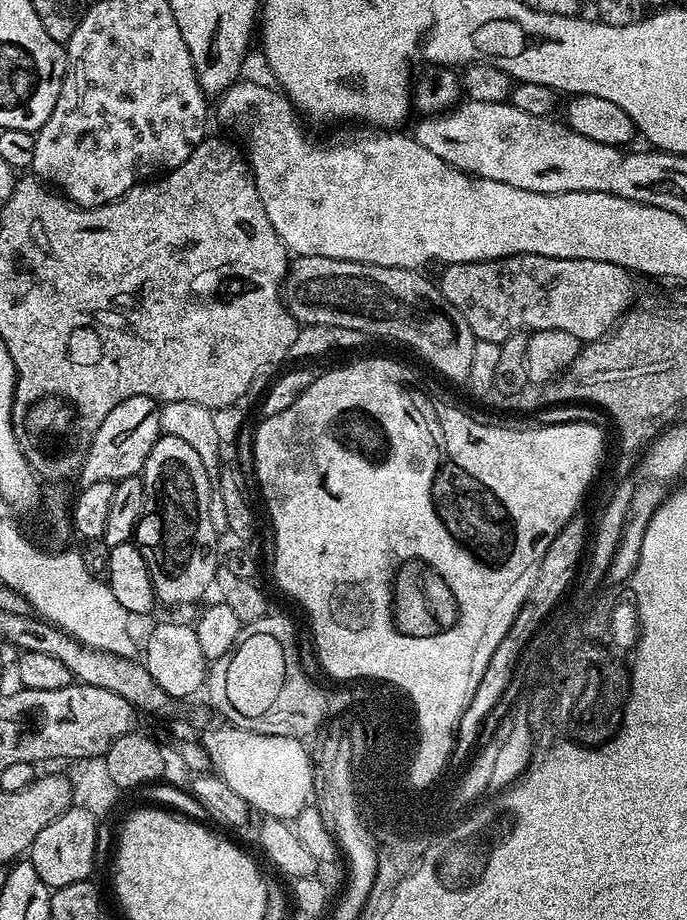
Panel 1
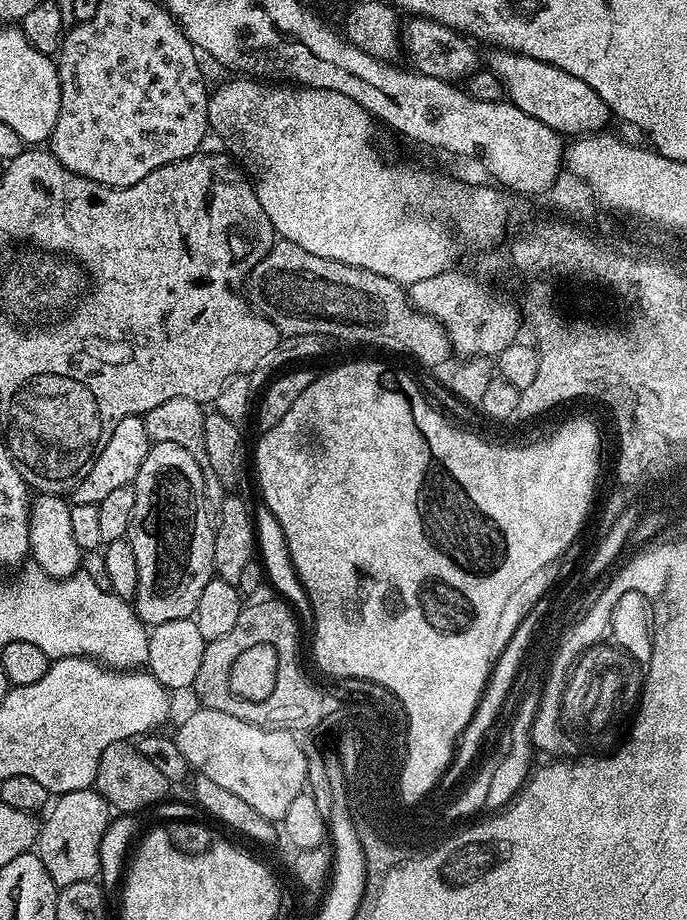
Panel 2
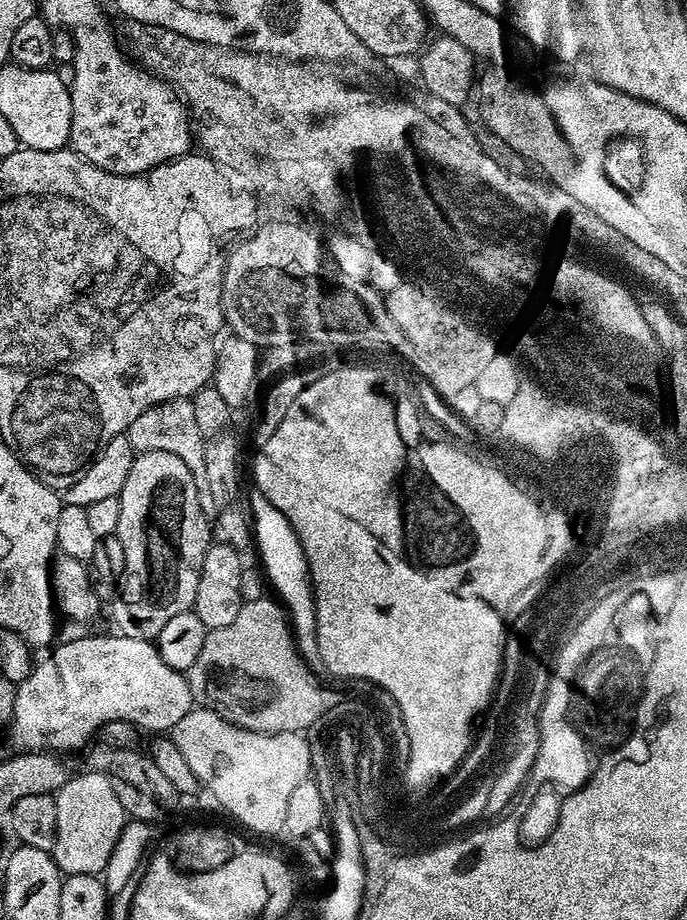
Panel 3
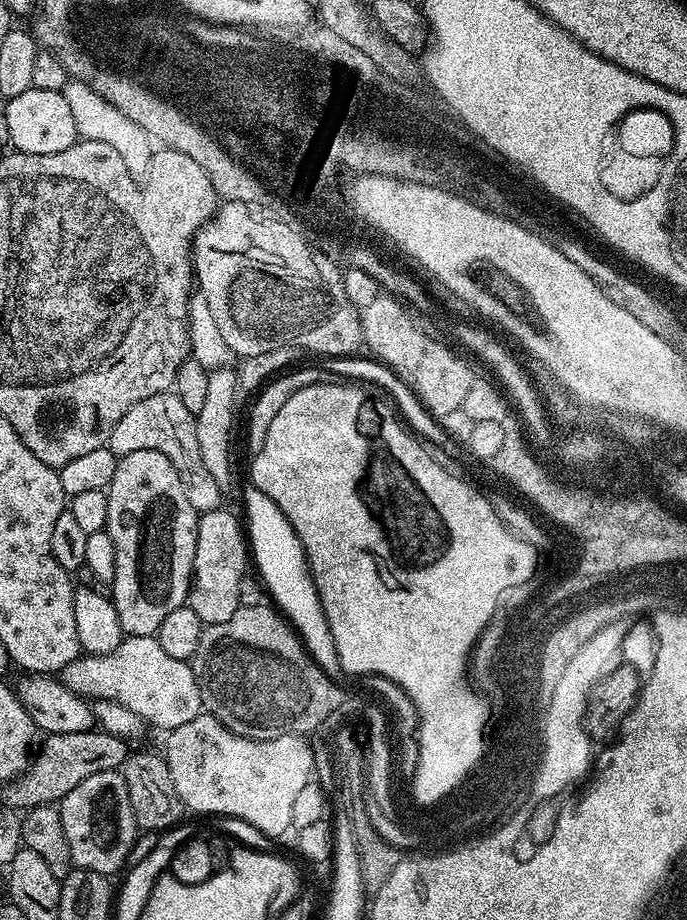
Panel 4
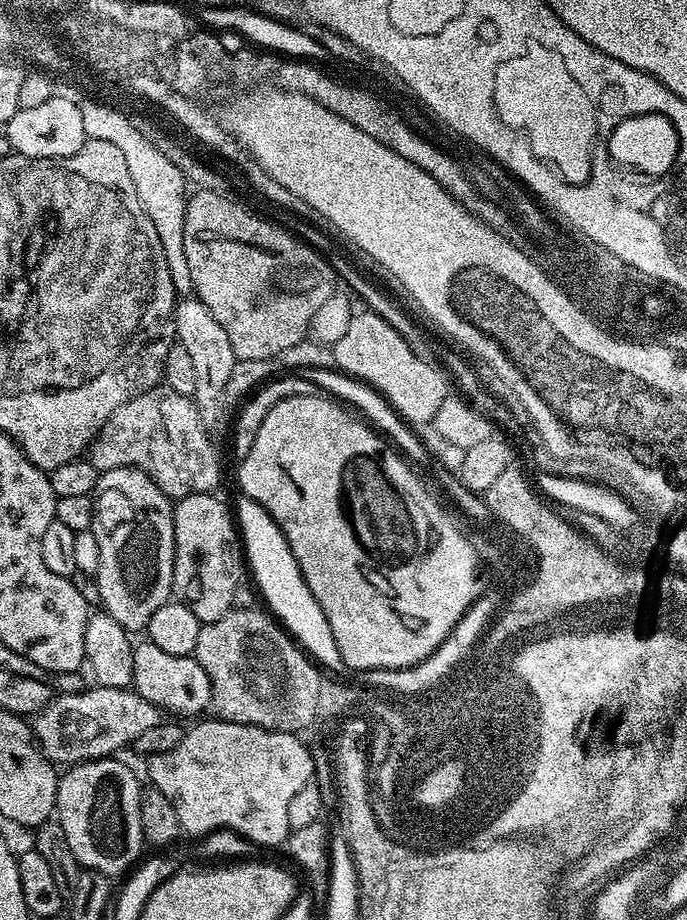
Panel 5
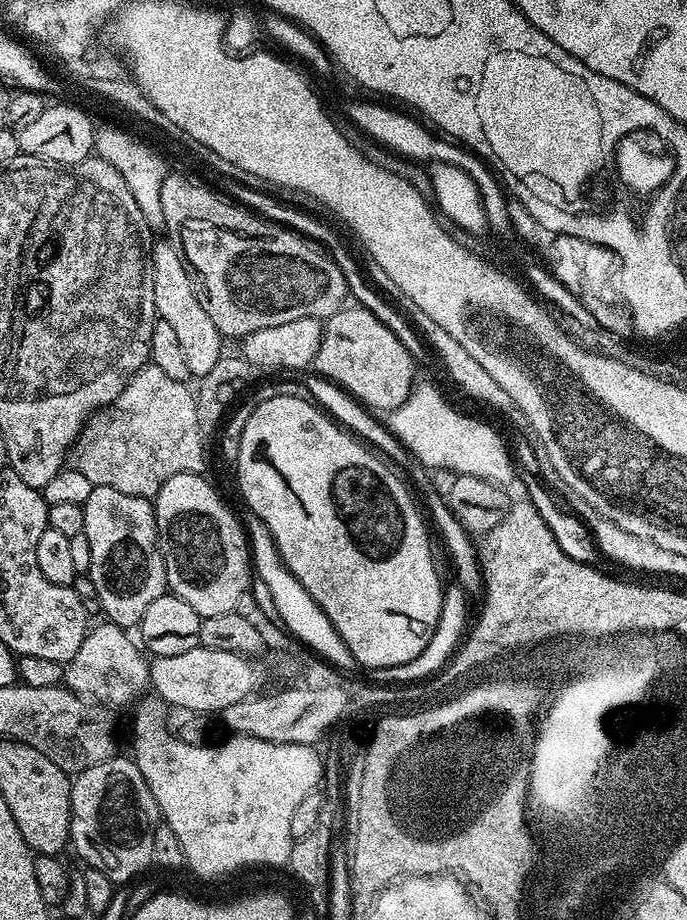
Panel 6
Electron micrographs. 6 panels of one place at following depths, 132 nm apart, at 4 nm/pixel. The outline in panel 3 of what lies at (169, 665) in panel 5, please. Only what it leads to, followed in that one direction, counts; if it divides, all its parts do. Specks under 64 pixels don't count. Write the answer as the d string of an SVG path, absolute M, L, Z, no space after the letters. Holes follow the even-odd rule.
M85 634L74 641L57 643L47 653L49 656L45 660L37 659L27 678L15 685L14 710L6 731L17 753L76 752L91 736L93 739L105 724L119 720L135 724L145 733L164 734L176 725L178 718L186 718L194 706L187 675L166 666L153 641L111 635Z

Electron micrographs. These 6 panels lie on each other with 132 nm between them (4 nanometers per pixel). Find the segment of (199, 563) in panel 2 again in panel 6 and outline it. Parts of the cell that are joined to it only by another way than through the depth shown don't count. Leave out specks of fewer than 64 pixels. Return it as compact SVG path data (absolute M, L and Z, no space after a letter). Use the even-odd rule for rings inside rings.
M93 486L90 498L82 506L84 509L84 533L90 542L90 566L86 575L94 582L96 597L100 599L100 612L119 628L132 630L139 625L146 606L154 598L165 595L168 579L164 569L164 559L160 553L160 541L156 535L156 510L147 496L122 494L110 486Z

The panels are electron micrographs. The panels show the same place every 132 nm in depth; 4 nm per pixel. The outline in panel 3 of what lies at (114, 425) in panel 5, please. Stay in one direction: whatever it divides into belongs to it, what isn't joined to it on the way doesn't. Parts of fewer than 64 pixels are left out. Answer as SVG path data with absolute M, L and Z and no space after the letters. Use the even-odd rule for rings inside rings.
M191 399L167 400L146 410L138 418L134 418L126 435L137 453L162 450L170 454L178 454L178 458L182 458L186 462L186 466L194 478L194 486L198 490L198 502L202 506L202 510L208 517L215 517L214 497L210 494L206 475L206 458L204 457L206 438L202 434L202 430L198 430Z

